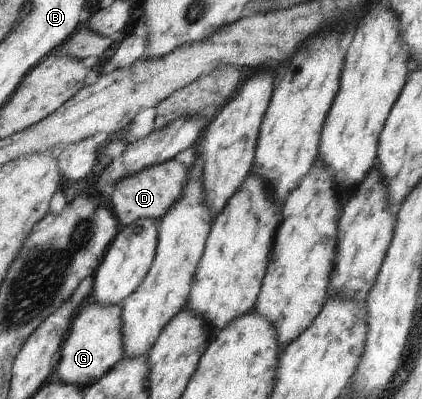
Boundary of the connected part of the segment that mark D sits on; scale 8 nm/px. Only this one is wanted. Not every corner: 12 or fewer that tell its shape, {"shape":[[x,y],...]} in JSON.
{"shape":[[170,159],[122,179],[106,199],[122,227],[157,223],[180,197]]}

